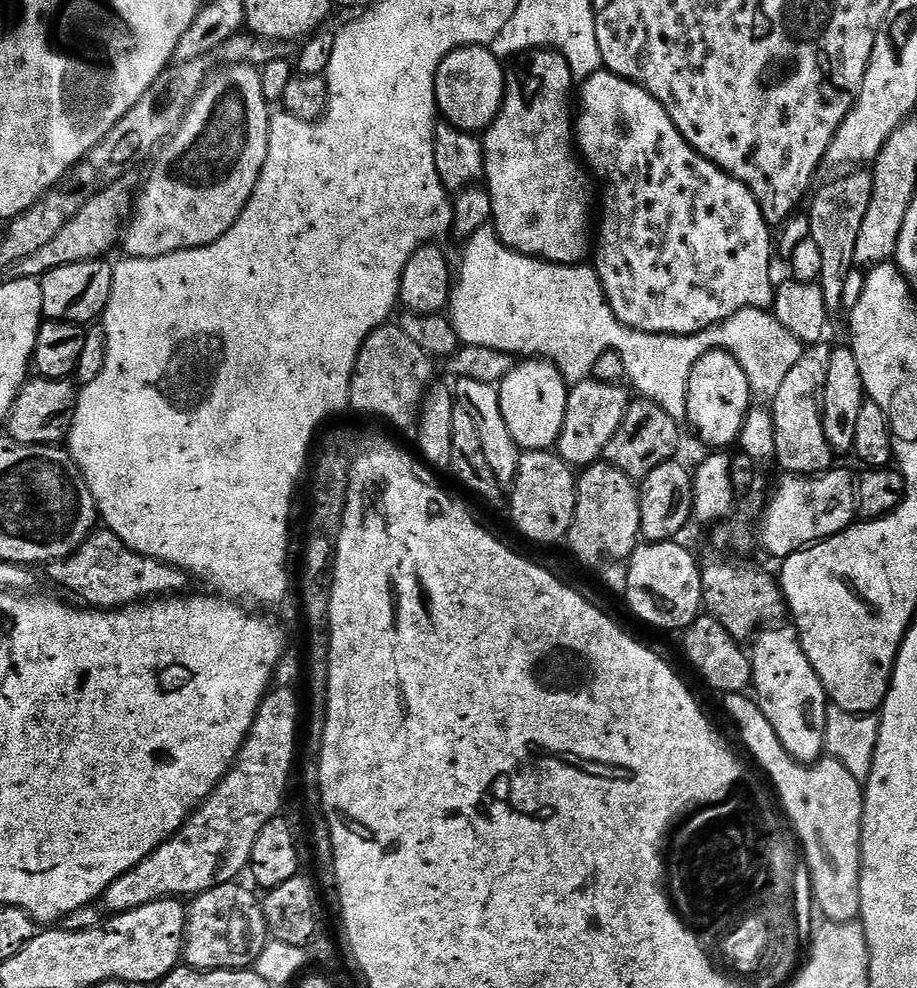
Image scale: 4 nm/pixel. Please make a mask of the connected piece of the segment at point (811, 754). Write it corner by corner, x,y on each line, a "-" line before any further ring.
768,626
756,633
750,644
752,662
751,691
754,693
756,705
766,714
766,722
774,726
774,734
778,734
778,742
786,746
786,750
800,764
814,764
825,755
826,749
826,718
830,701
814,666
810,666
810,658
800,645
800,636
795,627

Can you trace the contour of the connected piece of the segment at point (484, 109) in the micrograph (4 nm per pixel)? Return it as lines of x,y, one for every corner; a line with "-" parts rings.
488,46
459,48
440,61
436,75
436,107
447,123
463,132
483,133
504,104
504,69
501,57

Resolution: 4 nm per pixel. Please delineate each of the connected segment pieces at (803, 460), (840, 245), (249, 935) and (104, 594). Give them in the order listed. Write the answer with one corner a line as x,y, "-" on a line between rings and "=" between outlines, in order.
828,342
810,344
805,347
803,354
794,362
790,374
782,381
778,394
771,397
770,411
774,426
775,462
780,463
780,472
790,476
818,476
827,472
834,464
834,453
830,442
826,442
826,430
822,430
822,393
826,382
826,366
830,366
830,354
833,345
=
852,170
849,176
840,176
830,181
814,196
811,197
812,209
807,209
806,214
810,218
810,239
818,245
818,251
822,254
822,274
818,283
826,298
829,313
836,314
836,311
844,308
842,289
846,286
846,274
854,271
854,246
858,242
858,233
862,231
866,210
870,210
871,171
=
240,882
214,886
187,905
188,921
182,953
187,967
200,972
220,972
223,968
248,970
255,965
270,937
261,897
248,888
243,888
=
107,530
93,532
73,556
47,565
46,572
58,587
73,592
80,599
77,601
97,610
126,608
129,604
138,604
149,598
180,594
187,589
184,587
190,581
189,573
181,568
130,550

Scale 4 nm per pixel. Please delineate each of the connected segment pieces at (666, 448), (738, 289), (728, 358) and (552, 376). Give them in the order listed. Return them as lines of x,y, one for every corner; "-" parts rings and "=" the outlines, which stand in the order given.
636,398
629,403
626,414
622,418
622,426
618,426
618,434
610,438
610,442
604,447
603,459
613,464
622,474
626,474
631,480
642,482
658,466
662,466
667,460
676,460
676,451
680,448
681,425
662,406
643,398
=
601,70
595,72
589,80
583,81
578,88
578,111
574,116
574,144
578,149
579,155
582,157
583,163
586,165
587,171
598,181
598,228
600,224
600,233
594,236
594,267
596,269
596,277
602,282
602,290
608,299
610,310
614,310
614,314
620,322
627,328
633,328
639,332
649,332
650,334
658,334
659,336
697,336
702,330
706,330
710,326
720,324
723,320
729,320
734,314
738,314
738,310
743,308
762,308
765,310
773,307
776,299
776,288
772,284
772,252
774,256
774,232
766,222
766,218
762,214
762,210
758,206
758,202
754,198
754,194
750,194
750,190
742,182
735,180
729,172
723,172
718,166
714,166
704,156
699,156
696,151
686,142
686,138
682,138
682,134
678,130
678,126
674,126
674,122
670,118
670,114
666,114
666,110
659,104
656,99
651,96
641,84
635,84
633,80
627,80
621,76
615,76
614,73
=
720,348
698,358
694,370
690,370
690,386
686,394
687,423
692,424
697,438
708,450
731,449
731,444
735,445
739,441
753,407
754,393
746,378
746,370
738,366
738,358
=
524,358
506,374
498,387
502,418
506,418
506,426
510,426
510,434
514,434
518,447
521,450
551,449
560,439
562,422
566,418
570,388
564,375
543,358

